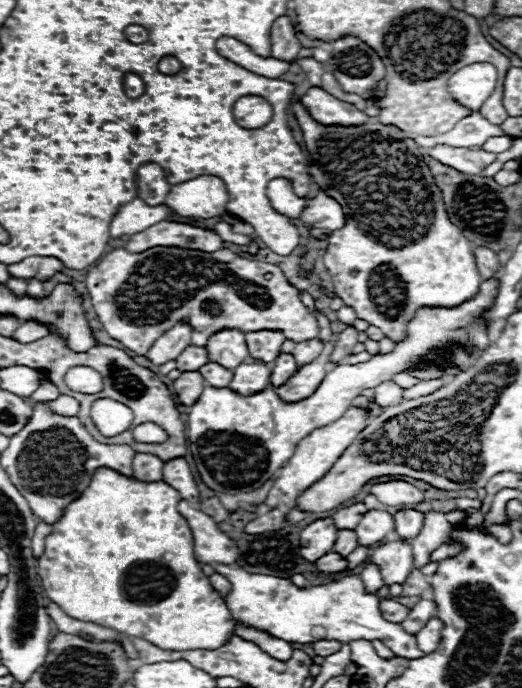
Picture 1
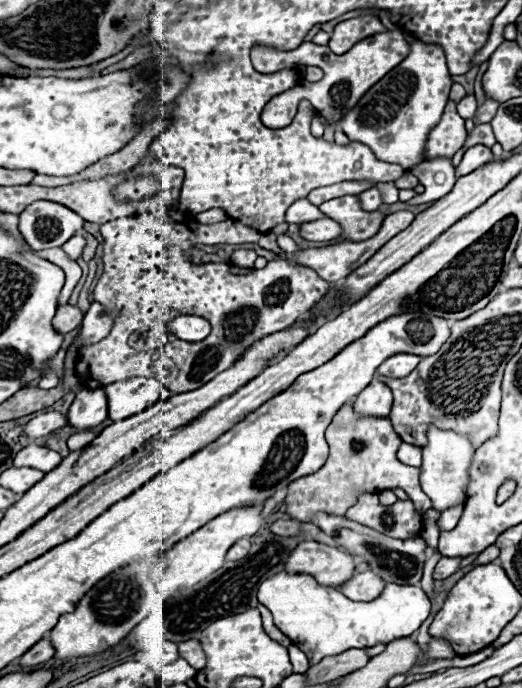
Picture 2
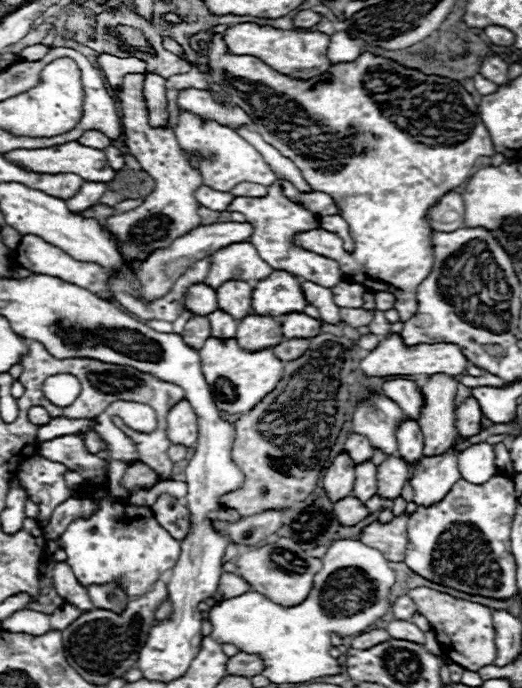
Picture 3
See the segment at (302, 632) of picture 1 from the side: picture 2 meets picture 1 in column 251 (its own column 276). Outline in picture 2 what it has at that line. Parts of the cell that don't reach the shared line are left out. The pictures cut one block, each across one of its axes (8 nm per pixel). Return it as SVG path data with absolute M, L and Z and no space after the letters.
M278 572L270 578L266 578L258 588L258 600L272 612L274 624L280 628L282 634L286 634L306 656L310 662L320 662L324 656L336 656L342 654L348 648L368 648L374 644L388 644L394 638L410 636L420 628L420 624L430 614L430 600L418 586L400 586L400 584L386 584L382 594L372 602L356 602L346 598L340 590L318 584L308 574L288 574Z

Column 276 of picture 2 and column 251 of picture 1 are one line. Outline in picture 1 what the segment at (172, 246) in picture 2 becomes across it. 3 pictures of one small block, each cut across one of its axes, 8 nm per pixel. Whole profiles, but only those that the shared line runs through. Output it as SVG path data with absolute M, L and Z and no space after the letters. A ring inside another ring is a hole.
M154 246L142 254L114 248L86 274L84 282L104 330L142 356L180 320L192 324L194 346L206 346L208 338L222 328L282 330L294 342L320 334L316 316L302 304L298 288L288 282L276 264L240 258L228 248L202 252ZM266 274L272 276L266 278Z

